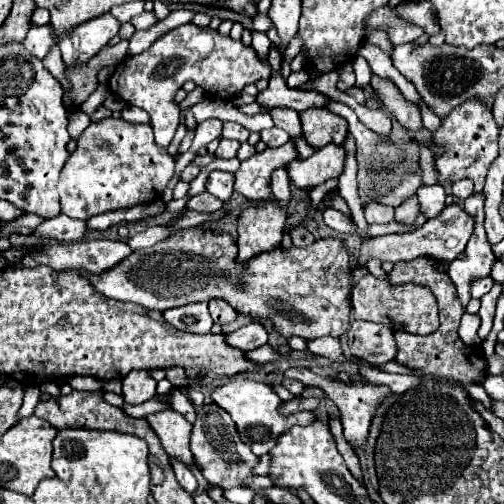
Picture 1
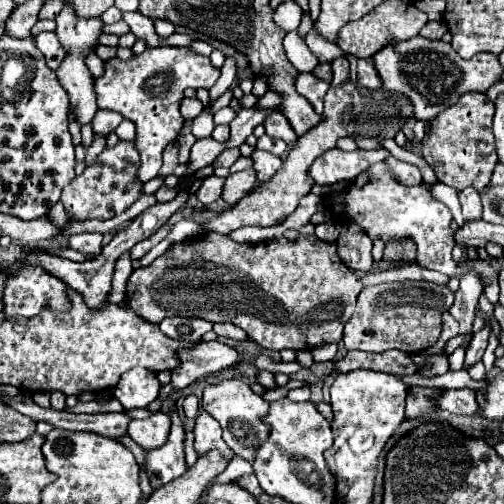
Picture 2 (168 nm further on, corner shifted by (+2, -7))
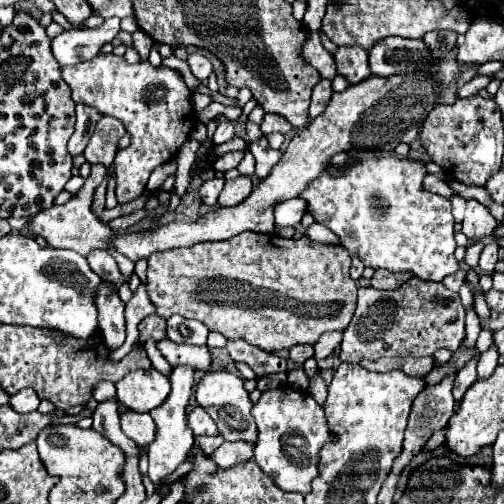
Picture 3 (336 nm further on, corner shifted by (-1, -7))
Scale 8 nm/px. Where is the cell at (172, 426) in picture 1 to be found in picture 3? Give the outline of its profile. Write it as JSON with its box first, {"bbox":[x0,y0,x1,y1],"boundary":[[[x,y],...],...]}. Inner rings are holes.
{"bbox":[120,409,154,447],"boundary":[[[128,409],[120,415],[120,423],[122,431],[140,447],[146,447],[150,441],[154,441],[154,419],[150,413],[136,413]]]}

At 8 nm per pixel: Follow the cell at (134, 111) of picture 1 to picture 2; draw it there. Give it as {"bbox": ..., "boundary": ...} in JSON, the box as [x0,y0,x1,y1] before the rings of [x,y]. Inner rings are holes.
{"bbox":[115,119,135,139],"boundary":[[[123,119],[121,125],[115,129],[119,139],[135,139],[135,123],[129,119]]]}

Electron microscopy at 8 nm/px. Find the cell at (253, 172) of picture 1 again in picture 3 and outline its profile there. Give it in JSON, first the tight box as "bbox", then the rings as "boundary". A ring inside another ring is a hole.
{"bbox":[218,175,252,207],"boundary":[[[242,175],[238,179],[230,179],[230,181],[226,181],[226,185],[218,197],[218,205],[220,207],[234,207],[234,205],[242,203],[250,195],[250,191],[252,191],[250,177]]]}

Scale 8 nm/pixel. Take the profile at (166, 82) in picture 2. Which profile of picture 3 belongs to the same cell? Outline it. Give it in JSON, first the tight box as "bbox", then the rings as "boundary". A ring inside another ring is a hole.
{"bbox":[62,53,194,205],"boundary":[[[100,53],[90,61],[62,67],[62,77],[72,89],[74,103],[84,103],[102,115],[116,117],[130,133],[130,145],[118,151],[114,159],[116,199],[118,205],[138,199],[146,189],[150,173],[176,157],[194,127],[194,121],[188,117],[188,87],[180,73],[168,67],[156,69],[148,61],[128,65],[124,57]]]}

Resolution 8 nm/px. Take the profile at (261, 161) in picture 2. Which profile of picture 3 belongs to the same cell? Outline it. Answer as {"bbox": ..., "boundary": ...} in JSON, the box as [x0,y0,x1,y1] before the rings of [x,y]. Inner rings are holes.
{"bbox":[248,135,282,179],"boundary":[[[262,135],[260,139],[256,139],[256,141],[252,141],[250,143],[250,147],[248,147],[248,151],[254,155],[254,159],[256,159],[256,175],[260,177],[260,179],[264,179],[268,173],[270,173],[270,169],[280,161],[280,157],[282,157],[282,151],[276,151],[276,149],[270,149],[268,147],[268,141],[266,141],[266,137]]]}

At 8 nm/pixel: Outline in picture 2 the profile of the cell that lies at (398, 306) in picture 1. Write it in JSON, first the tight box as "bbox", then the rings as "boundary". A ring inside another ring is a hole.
{"bbox":[345,281,453,353],"boundary":[[[395,281],[365,287],[357,297],[353,317],[345,325],[345,347],[381,353],[401,349],[405,353],[421,351],[435,343],[441,333],[441,313],[453,303],[453,291],[429,281]]]}

